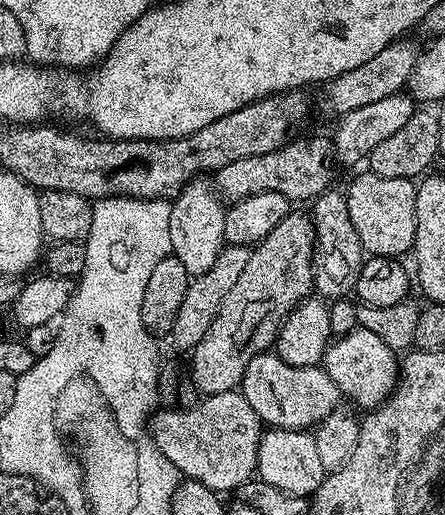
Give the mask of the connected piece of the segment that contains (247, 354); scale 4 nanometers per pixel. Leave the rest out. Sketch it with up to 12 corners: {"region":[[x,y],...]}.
{"region":[[311,218],[251,248],[190,352],[201,396],[237,390],[313,294]]}

